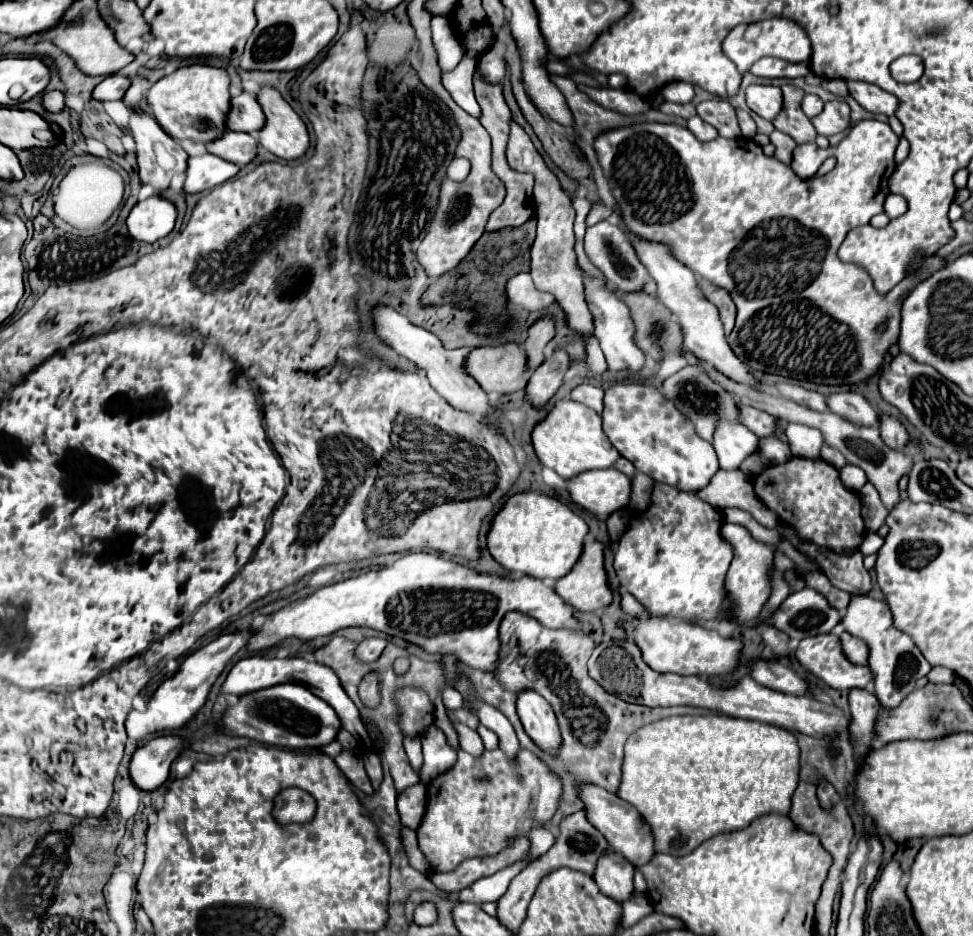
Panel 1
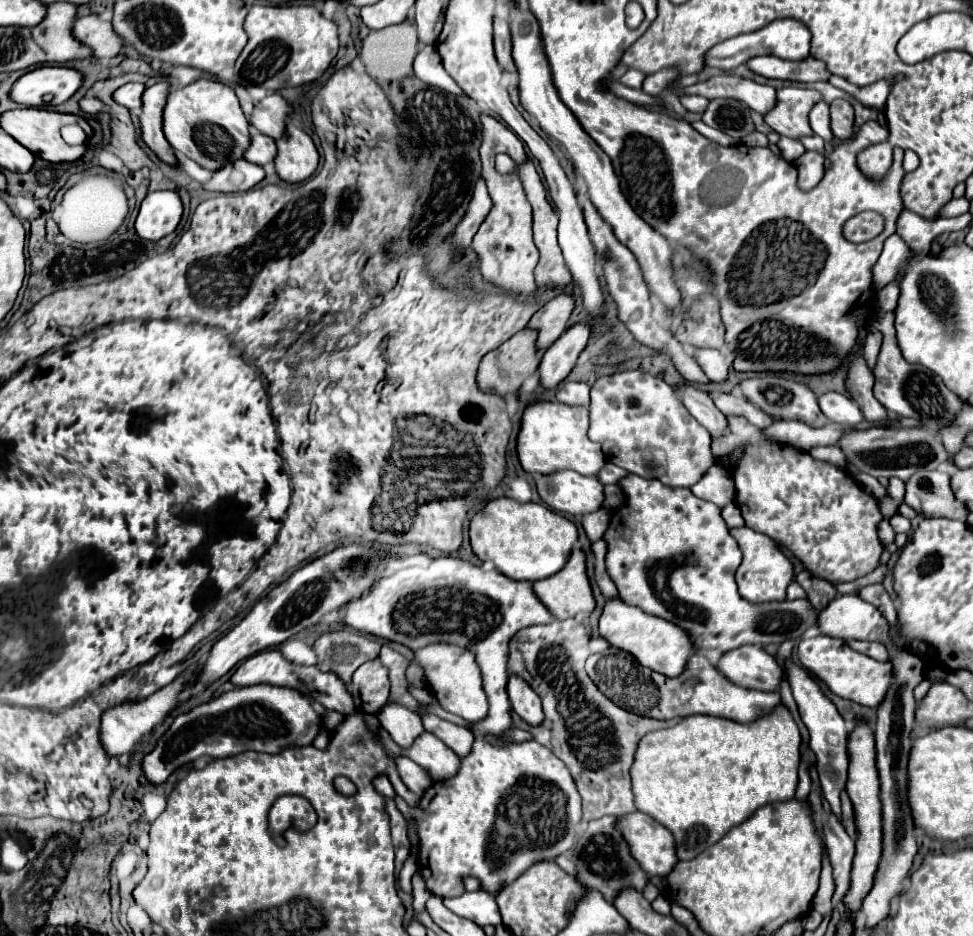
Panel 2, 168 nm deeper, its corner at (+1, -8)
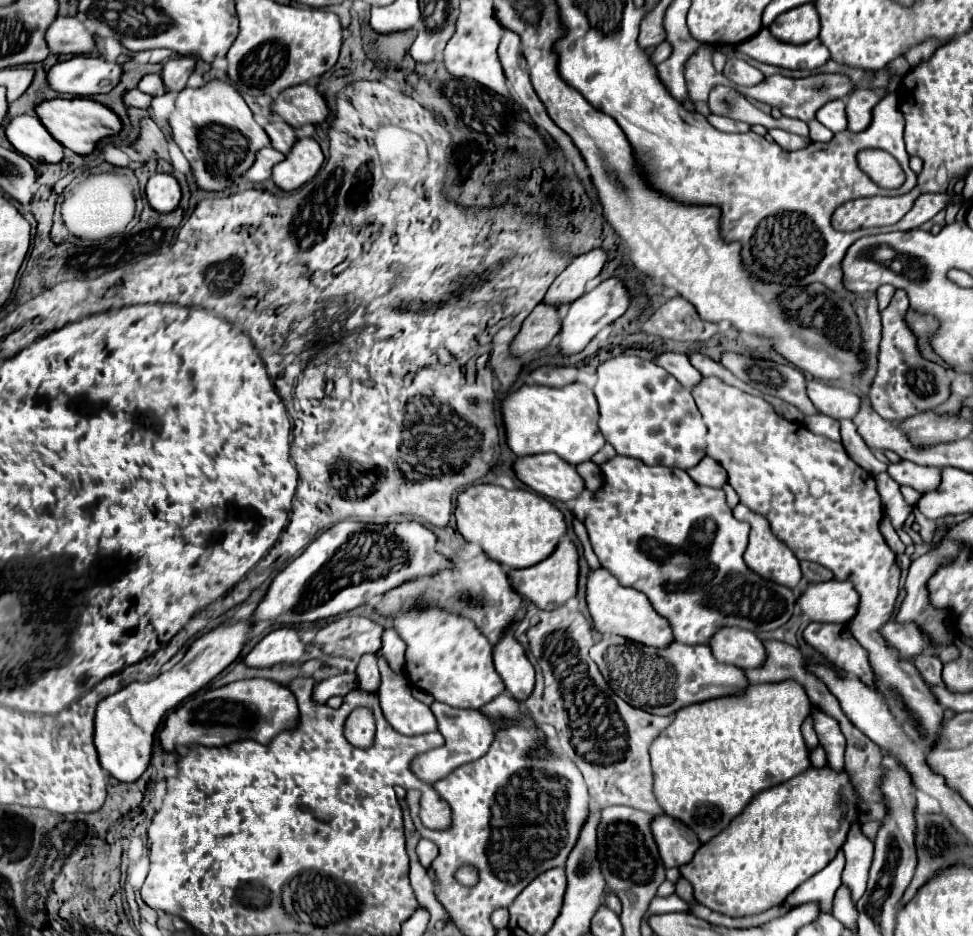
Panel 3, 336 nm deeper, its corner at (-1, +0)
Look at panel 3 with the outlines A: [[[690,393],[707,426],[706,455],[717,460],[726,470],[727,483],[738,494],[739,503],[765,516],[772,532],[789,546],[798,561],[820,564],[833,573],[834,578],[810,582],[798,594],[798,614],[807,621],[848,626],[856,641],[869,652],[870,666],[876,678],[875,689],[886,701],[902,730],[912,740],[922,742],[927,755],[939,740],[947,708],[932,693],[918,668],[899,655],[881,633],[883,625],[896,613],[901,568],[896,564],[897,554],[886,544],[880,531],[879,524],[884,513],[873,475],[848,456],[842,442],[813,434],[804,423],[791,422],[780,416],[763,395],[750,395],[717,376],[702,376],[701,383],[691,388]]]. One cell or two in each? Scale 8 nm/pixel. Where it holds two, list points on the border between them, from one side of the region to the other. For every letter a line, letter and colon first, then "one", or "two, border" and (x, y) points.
A: two, border (833, 578), (848, 580), (858, 594), (856, 613), (846, 624)

